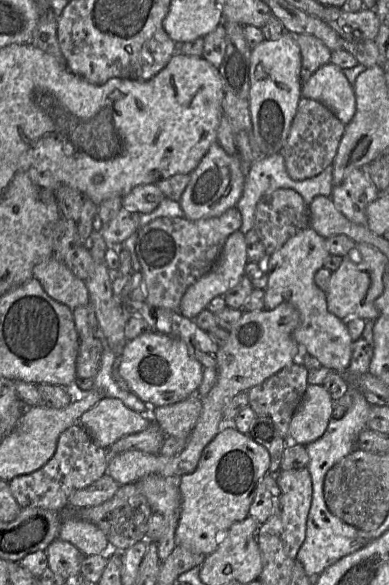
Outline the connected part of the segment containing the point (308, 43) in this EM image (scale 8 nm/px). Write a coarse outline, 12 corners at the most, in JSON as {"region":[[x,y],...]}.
{"region":[[309,34],[295,35],[302,83],[330,63],[331,50]]}

